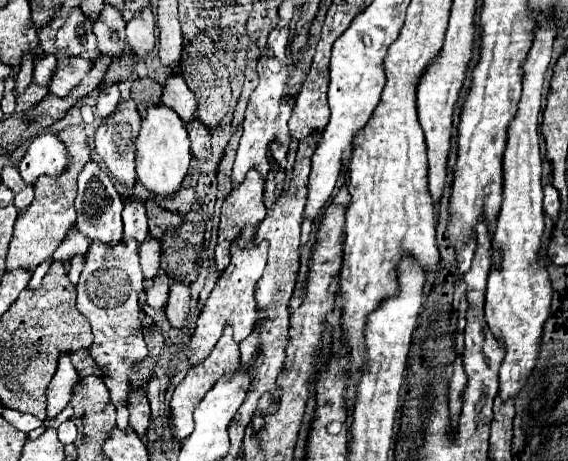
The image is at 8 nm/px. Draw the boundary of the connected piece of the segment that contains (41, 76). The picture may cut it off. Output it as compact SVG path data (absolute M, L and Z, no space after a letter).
M43 55L41 61L35 63L35 71L33 71L33 83L37 83L39 87L47 87L51 81L51 75L57 67L57 61L53 55Z

